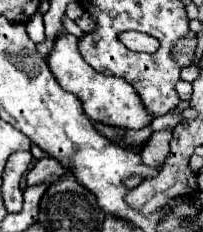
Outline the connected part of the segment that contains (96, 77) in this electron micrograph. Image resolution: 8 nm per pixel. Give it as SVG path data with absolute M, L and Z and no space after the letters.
M62 34L60 40L54 40L52 52L48 54L48 66L50 66L52 74L56 76L58 84L64 90L78 96L78 100L82 102L82 108L90 120L96 120L96 122L102 122L108 126L126 128L126 130L140 130L154 120L154 116L148 116L148 110L144 108L144 104L140 104L140 96L134 92L132 86L128 86L126 80L114 78L114 76L104 76L104 74L96 72L90 64L84 62L84 58L80 56L80 50L78 50L76 36Z

